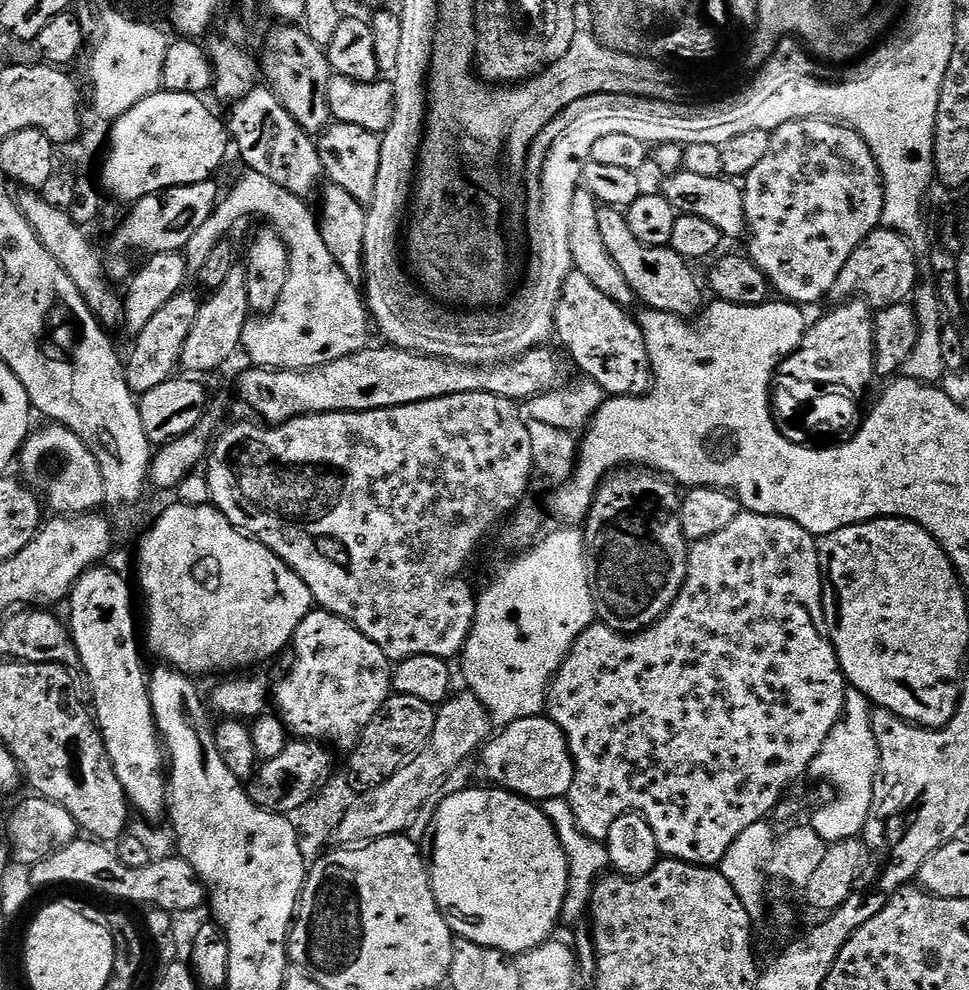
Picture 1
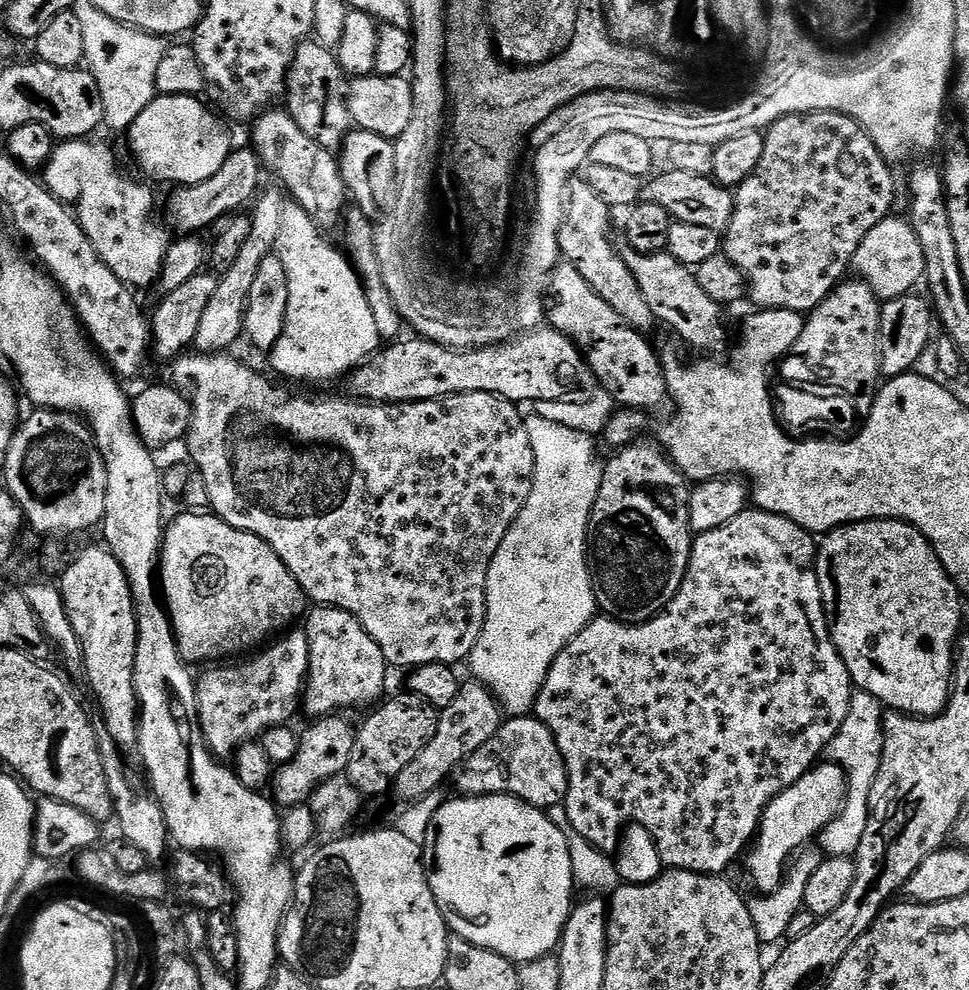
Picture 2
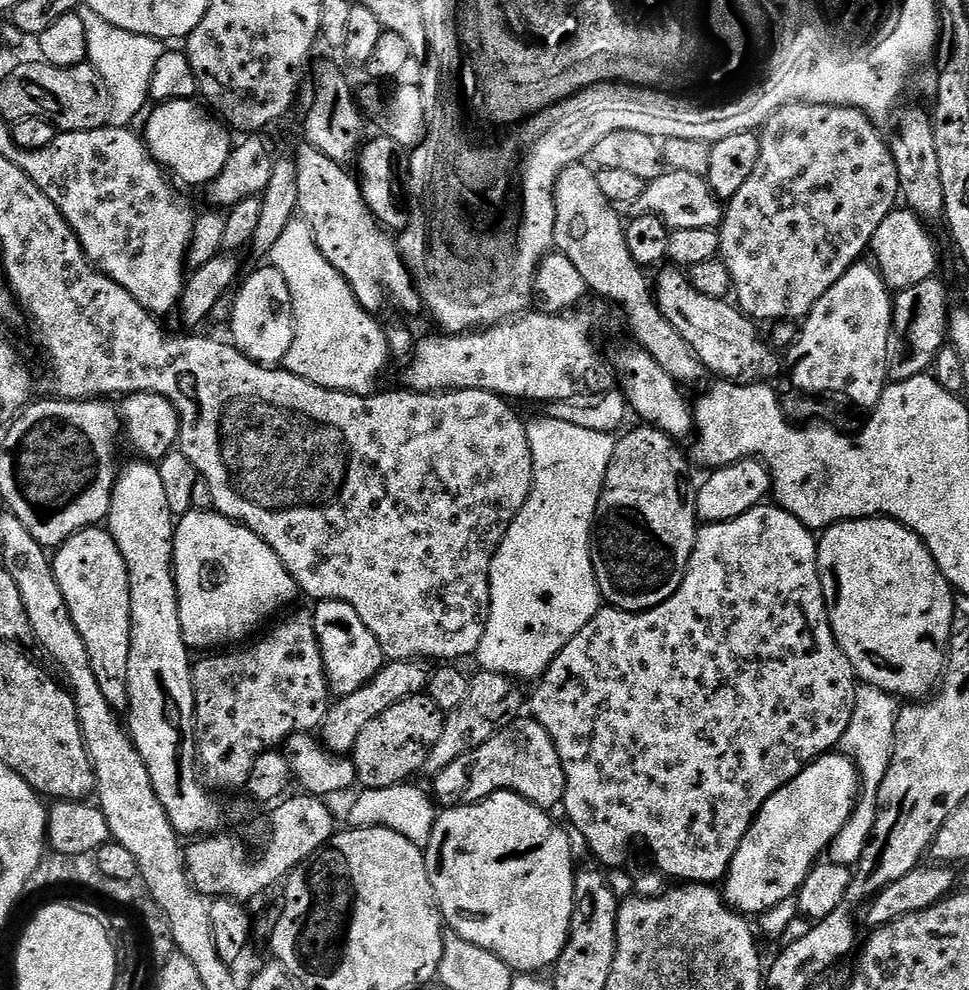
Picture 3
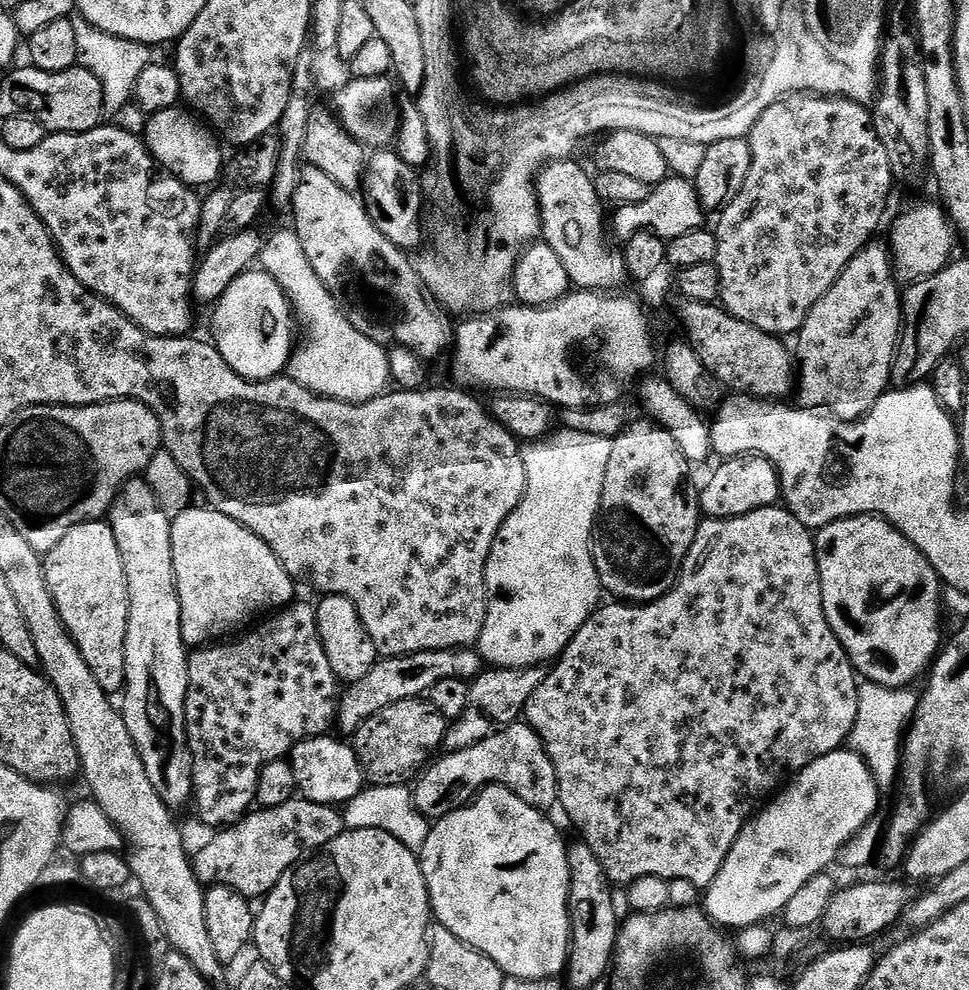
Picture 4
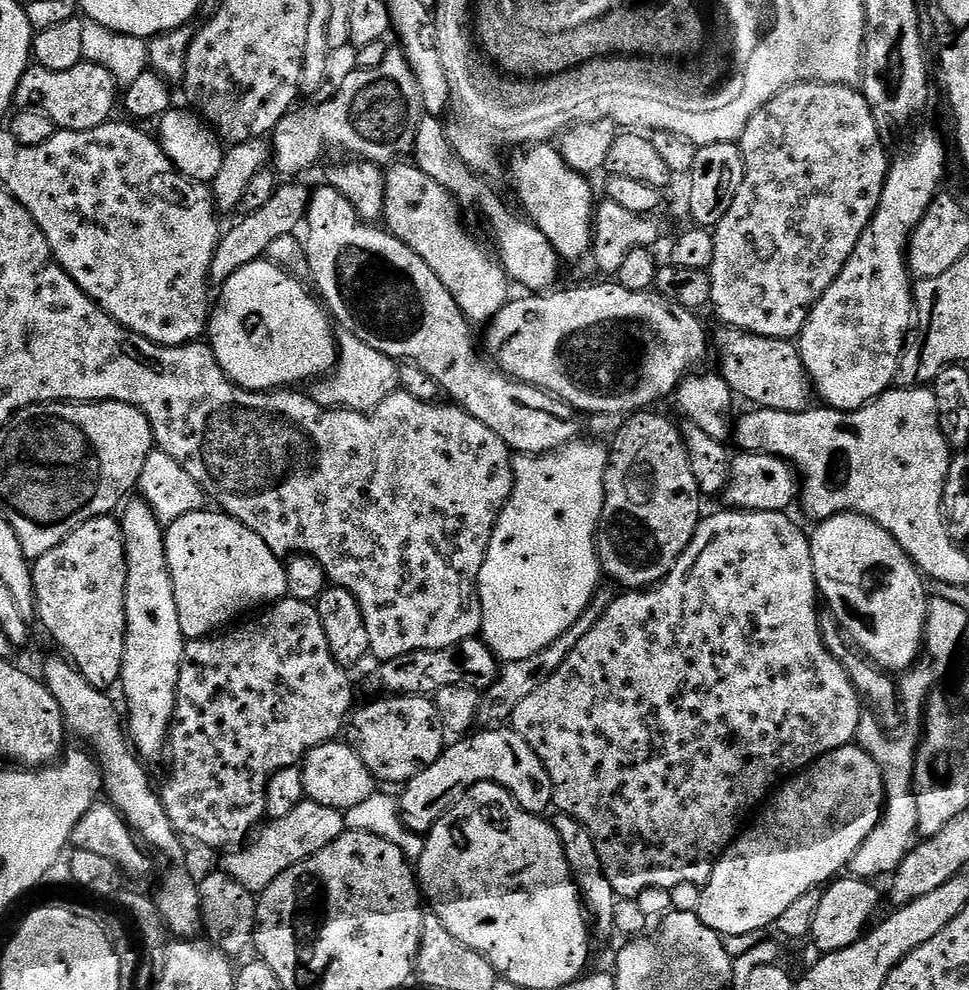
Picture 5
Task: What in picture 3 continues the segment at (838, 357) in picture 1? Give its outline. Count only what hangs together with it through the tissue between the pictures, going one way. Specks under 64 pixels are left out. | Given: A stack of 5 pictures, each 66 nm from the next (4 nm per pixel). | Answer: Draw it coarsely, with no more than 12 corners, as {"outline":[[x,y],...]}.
{"outline":[[853,264],[804,317],[786,376],[871,410],[893,293]]}

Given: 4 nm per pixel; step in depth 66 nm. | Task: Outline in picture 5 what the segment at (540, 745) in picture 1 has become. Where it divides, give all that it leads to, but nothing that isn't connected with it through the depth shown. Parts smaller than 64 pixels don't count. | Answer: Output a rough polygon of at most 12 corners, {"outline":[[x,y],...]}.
{"outline":[[508,726],[449,743],[403,785],[400,815],[431,832],[465,792],[500,784],[527,812],[552,779]]}

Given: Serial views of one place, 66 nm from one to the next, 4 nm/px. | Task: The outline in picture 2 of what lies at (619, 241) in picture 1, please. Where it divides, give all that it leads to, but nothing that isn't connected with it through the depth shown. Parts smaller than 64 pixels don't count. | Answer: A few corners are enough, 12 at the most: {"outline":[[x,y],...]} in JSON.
{"outline":[[619,249],[661,325],[728,348],[725,309],[671,251]]}

